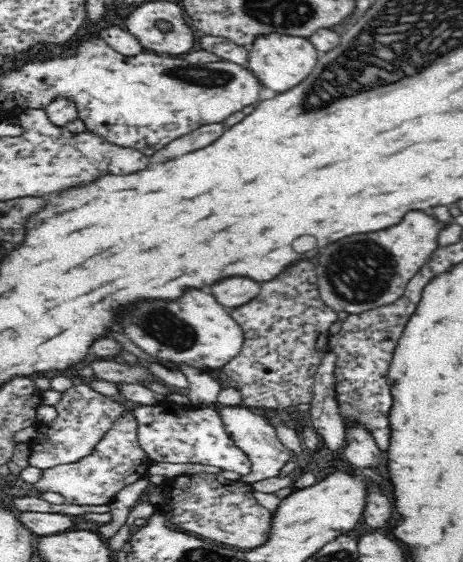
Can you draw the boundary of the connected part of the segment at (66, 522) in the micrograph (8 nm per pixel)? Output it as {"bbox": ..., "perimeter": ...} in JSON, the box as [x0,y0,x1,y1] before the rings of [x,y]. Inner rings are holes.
{"bbox":[17,511,74,536],"perimeter":[[[17,511],[19,522],[37,536],[61,534],[74,529],[71,517],[60,513]]]}

